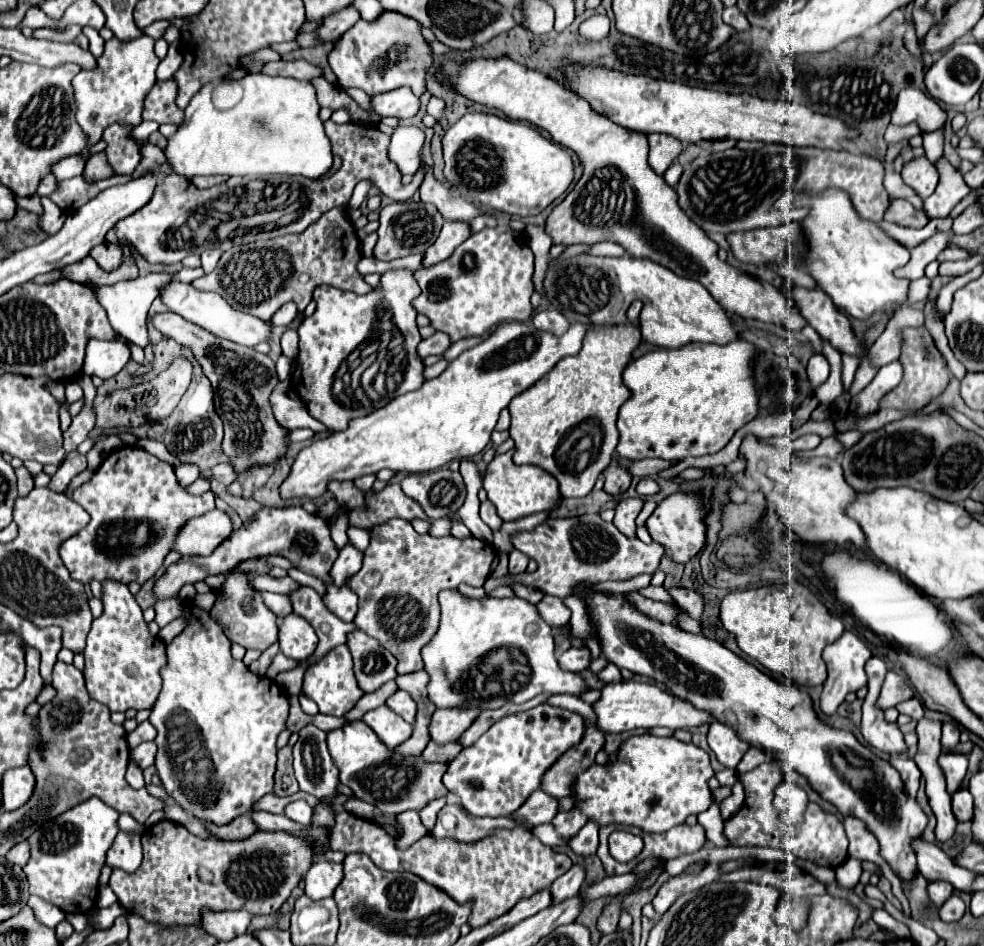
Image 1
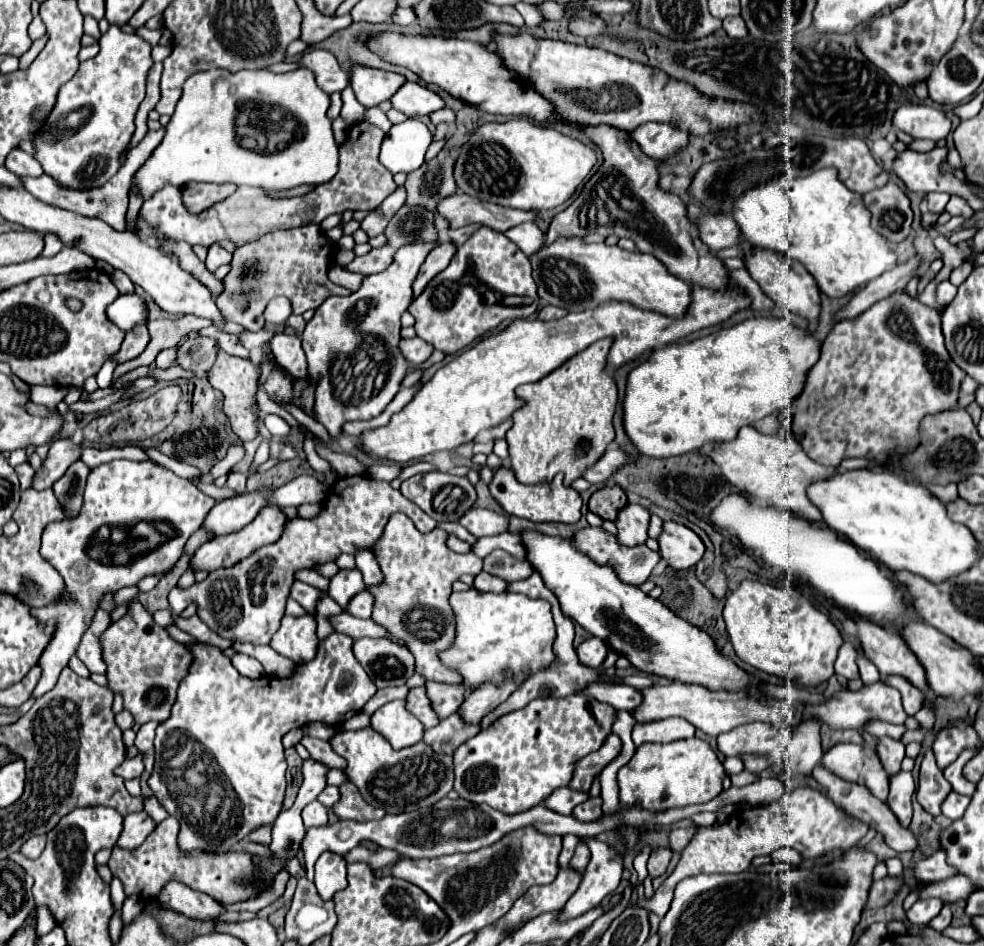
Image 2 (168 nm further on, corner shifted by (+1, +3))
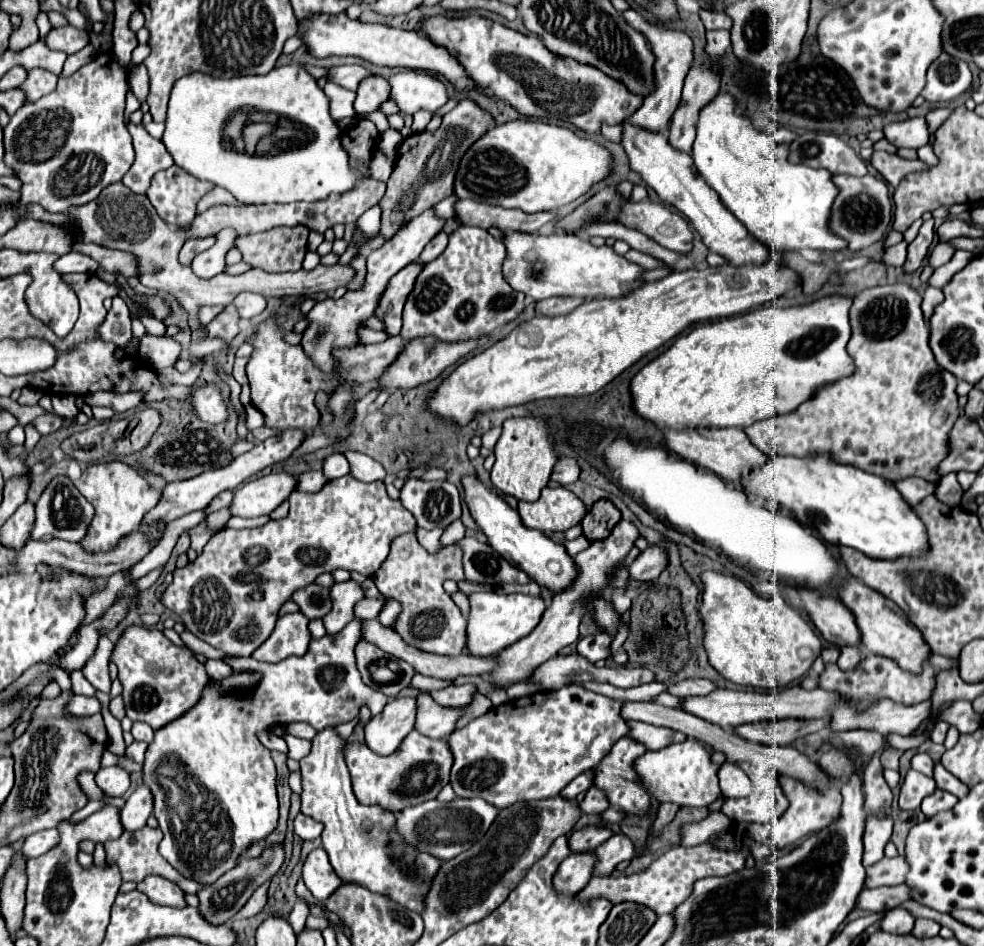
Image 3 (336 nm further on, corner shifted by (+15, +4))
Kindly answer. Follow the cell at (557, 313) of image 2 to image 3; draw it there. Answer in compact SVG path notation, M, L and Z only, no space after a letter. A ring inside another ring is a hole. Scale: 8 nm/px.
M553 297L553 299L545 299L539 301L535 305L535 311L539 315L545 317L555 317L555 315L567 315L571 309L575 309L577 305L581 305L583 299L575 299L575 297Z

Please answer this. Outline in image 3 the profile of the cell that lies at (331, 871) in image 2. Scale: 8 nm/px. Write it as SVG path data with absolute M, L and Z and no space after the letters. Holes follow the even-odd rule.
M323 847L311 851L303 863L303 881L317 901L325 901L339 885L341 879L333 873Z

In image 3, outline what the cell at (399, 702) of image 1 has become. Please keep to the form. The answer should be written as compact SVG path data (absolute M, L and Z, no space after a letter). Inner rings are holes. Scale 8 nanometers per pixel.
M427 693L417 695L417 715L415 729L431 739L445 739L453 733L455 721L459 719L457 709L445 709L437 705Z

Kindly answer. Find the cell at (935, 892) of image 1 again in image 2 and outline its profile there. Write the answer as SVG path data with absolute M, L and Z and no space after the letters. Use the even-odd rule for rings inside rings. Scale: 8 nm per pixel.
M931 898L931 900L919 900L911 906L911 910L907 910L907 918L911 924L929 924L941 910L943 902L939 898Z

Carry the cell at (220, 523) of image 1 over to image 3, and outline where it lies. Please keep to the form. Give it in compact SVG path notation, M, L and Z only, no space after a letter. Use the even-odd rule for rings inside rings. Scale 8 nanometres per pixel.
M271 473L259 477L235 489L229 511L235 517L259 517L271 513L293 493L295 485L295 477L287 473Z

